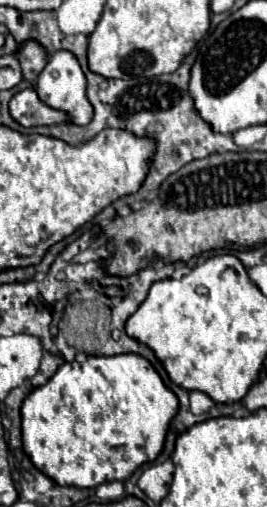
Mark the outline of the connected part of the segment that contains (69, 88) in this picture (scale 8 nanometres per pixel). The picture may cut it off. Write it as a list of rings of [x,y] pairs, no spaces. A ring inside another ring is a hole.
[[[58,50],[50,56],[46,68],[38,76],[36,90],[38,90],[38,96],[42,96],[42,100],[46,100],[46,104],[50,104],[52,108],[62,108],[68,114],[70,122],[82,124],[82,126],[90,122],[92,106],[86,98],[86,76],[84,76],[84,72],[82,72],[82,68],[72,52]]]

